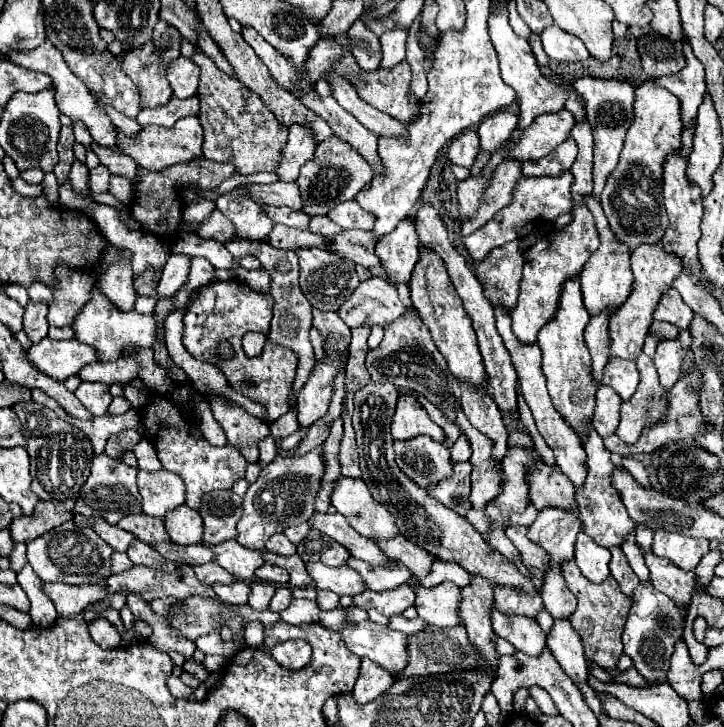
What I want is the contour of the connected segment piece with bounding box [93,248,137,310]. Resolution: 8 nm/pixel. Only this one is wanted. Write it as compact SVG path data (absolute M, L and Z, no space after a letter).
M119 248L117 252L121 254L119 260L113 262L101 278L97 278L93 292L103 292L109 296L111 304L117 304L117 308L131 310L137 300L133 288L133 252L125 248Z

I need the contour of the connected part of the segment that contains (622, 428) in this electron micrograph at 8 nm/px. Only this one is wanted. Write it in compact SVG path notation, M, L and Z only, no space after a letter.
M639 354L637 368L641 374L641 382L637 386L637 392L621 404L621 422L615 430L615 434L625 444L635 444L641 436L641 430L649 424L655 424L663 412L667 412L667 396L669 390L659 384L659 376L655 372L655 364L651 356Z

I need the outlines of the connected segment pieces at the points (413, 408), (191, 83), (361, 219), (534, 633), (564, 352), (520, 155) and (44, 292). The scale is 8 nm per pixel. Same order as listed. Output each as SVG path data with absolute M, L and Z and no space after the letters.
M403 394L397 402L397 412L391 420L391 434L395 440L409 440L419 434L427 434L437 442L445 440L443 430L429 418L415 394Z
M179 56L177 60L173 60L167 68L167 80L171 82L173 94L177 98L189 98L197 94L197 84L199 84L199 66L185 58Z
M349 200L347 204L335 206L327 216L335 224L339 224L343 230L347 230L347 228L371 230L371 224L375 224L375 216L371 216L371 212L363 212L363 208L359 208L357 200Z
M493 610L491 614L495 632L509 640L519 652L527 656L539 656L539 652L547 650L547 638L539 624L531 618L519 618L519 616L505 616L499 610Z
M573 276L563 284L561 300L557 314L539 330L539 346L543 350L543 372L547 378L547 388L553 398L555 408L563 412L569 426L579 432L585 428L585 422L591 420L595 408L595 386L591 384L591 356L587 352L583 332L589 324L589 312L583 308L583 296L579 288L579 276Z
M567 108L555 114L537 116L535 122L521 132L521 136L519 132L513 136L515 146L509 158L515 158L519 162L539 160L549 152L553 152L571 134L573 126L575 126L575 116Z
M31 284L31 288L29 288L29 300L31 302L51 304L53 302L53 290L45 288L43 284Z

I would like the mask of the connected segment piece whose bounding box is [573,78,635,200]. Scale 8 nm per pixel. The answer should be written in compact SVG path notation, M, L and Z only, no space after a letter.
M579 78L573 82L575 90L581 94L585 100L585 110L587 110L587 120L591 124L593 136L595 136L595 150L593 150L593 196L599 200L605 182L609 174L615 170L615 164L619 160L623 140L627 136L627 128L631 126L633 116L633 102L635 102L635 88L629 82L619 82L619 80L599 80L599 78Z

